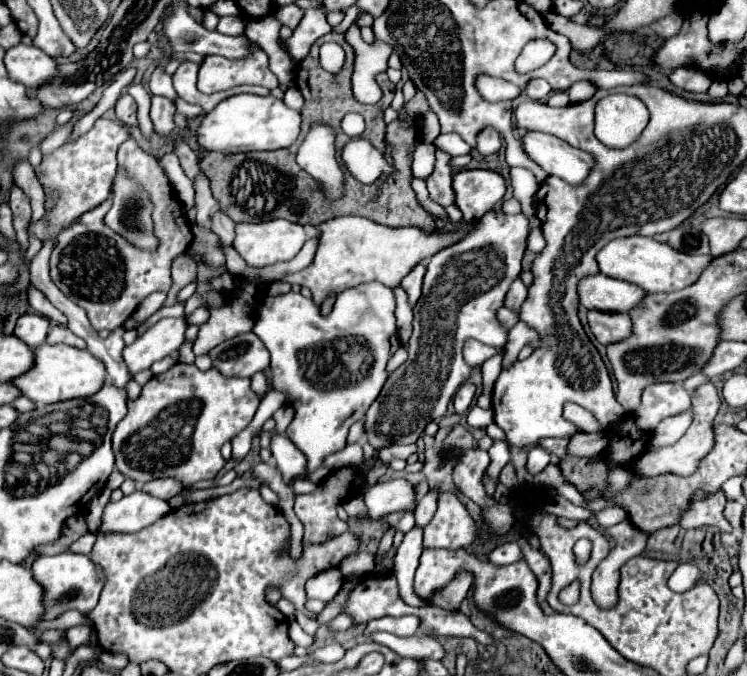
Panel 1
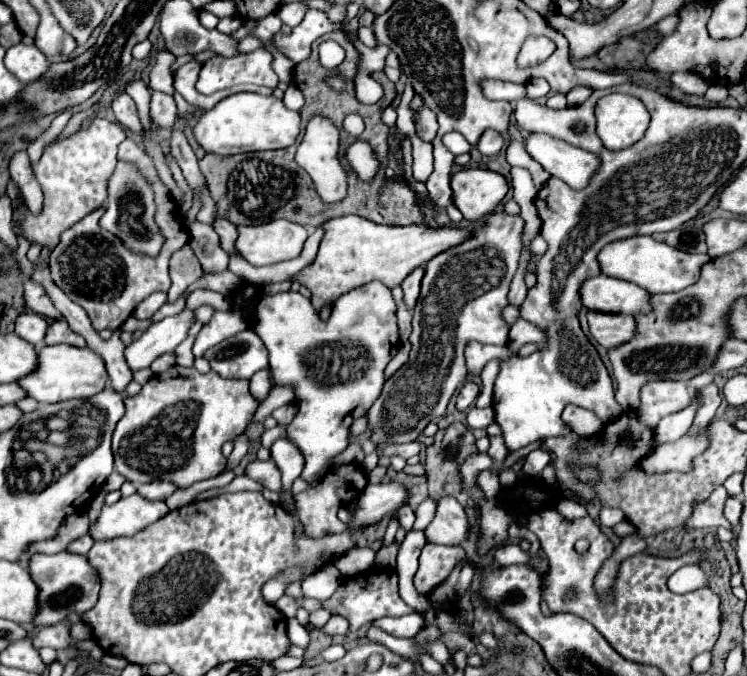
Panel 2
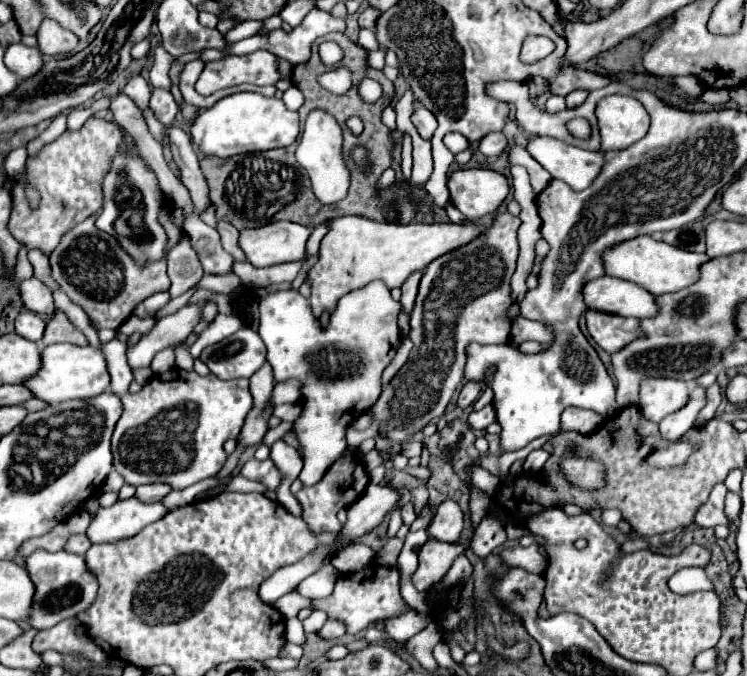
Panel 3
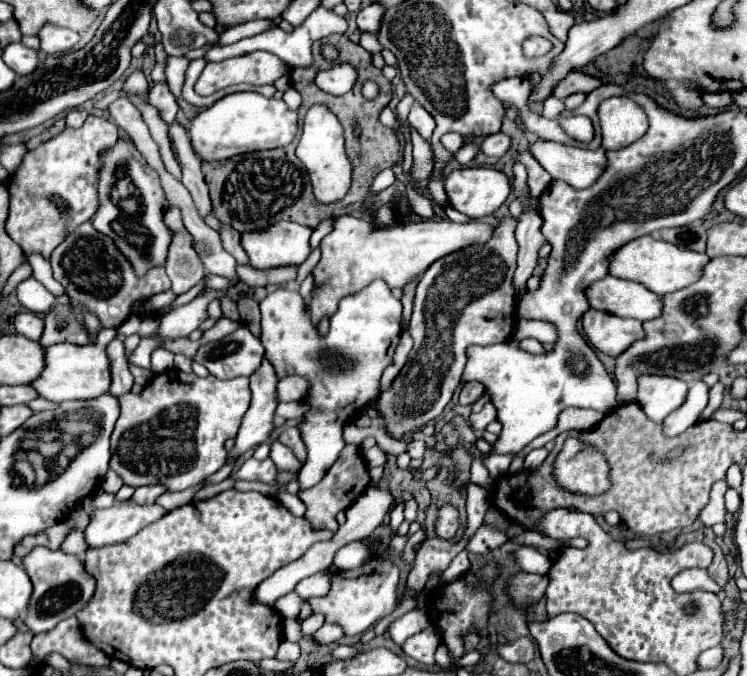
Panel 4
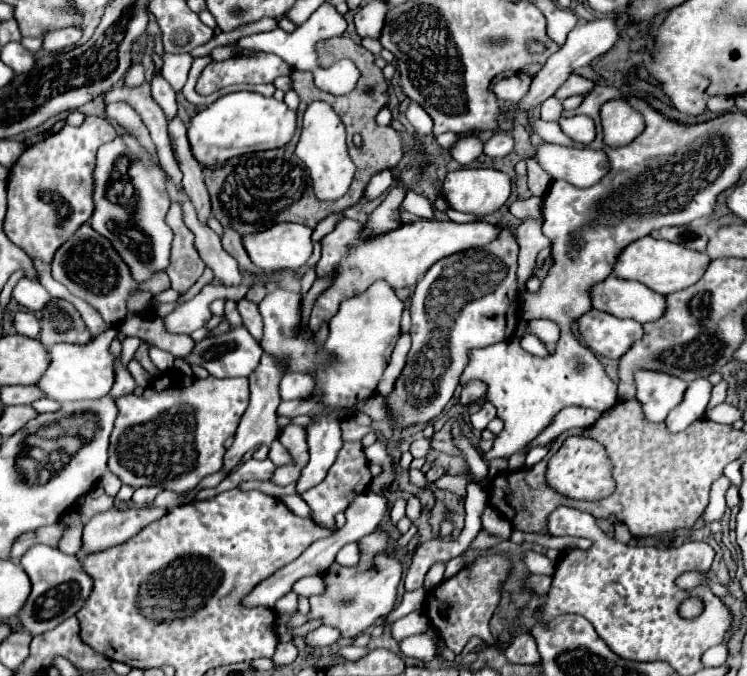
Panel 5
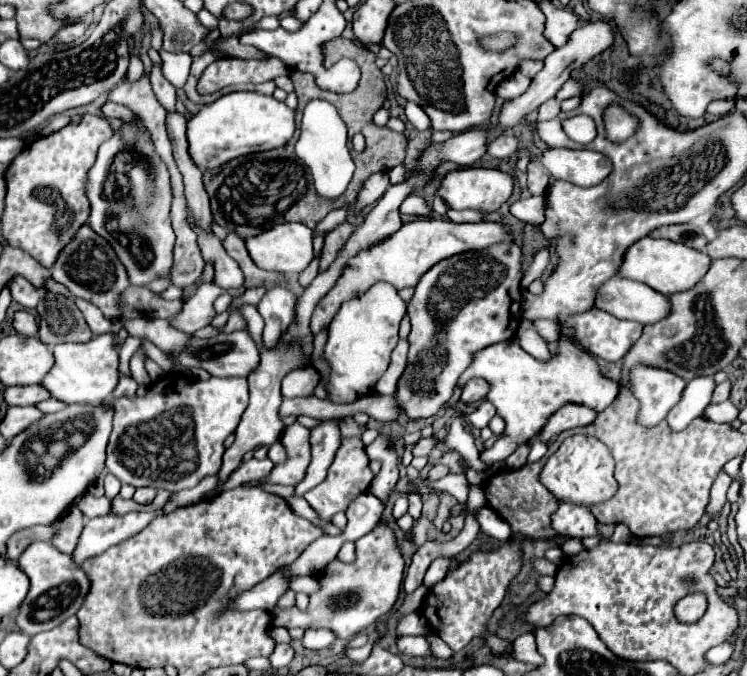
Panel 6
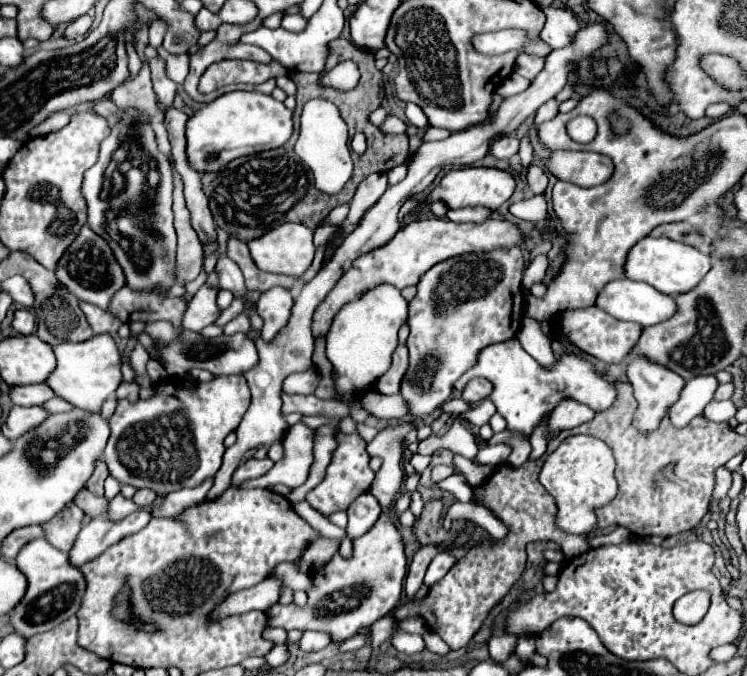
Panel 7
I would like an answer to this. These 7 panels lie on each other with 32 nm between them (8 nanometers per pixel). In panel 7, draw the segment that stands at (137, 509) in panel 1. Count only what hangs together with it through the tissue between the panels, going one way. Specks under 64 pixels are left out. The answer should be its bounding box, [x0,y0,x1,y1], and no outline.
[68,510,152,566]

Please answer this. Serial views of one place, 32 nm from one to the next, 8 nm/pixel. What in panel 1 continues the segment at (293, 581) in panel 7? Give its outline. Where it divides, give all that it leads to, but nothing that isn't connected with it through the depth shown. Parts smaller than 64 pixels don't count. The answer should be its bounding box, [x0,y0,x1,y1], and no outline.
[306,568,342,602]

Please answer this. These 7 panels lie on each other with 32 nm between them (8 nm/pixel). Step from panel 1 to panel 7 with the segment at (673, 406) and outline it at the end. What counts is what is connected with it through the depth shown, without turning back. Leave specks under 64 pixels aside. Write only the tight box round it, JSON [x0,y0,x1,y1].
[626,358,686,432]

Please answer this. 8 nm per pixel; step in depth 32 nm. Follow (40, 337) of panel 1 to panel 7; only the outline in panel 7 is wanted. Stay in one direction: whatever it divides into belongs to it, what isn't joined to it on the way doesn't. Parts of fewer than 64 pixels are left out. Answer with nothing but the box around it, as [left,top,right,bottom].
[12,308,36,334]

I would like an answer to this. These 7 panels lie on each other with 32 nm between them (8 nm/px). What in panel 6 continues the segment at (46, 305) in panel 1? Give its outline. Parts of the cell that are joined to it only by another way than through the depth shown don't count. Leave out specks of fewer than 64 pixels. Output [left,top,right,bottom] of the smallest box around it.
[10,276,46,310]

